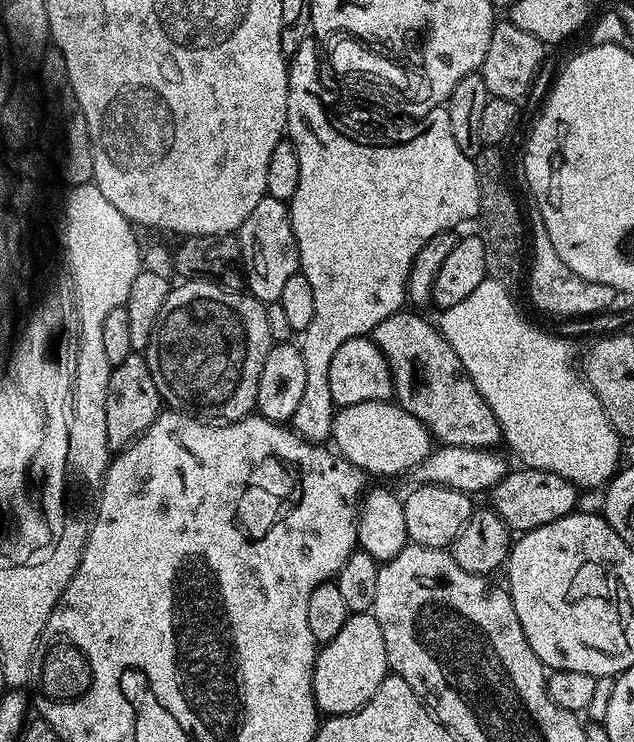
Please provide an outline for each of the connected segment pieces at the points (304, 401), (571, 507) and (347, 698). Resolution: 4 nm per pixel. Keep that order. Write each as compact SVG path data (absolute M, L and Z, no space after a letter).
M311 38L304 40L302 46L298 46L298 50L290 57L288 65L288 97L286 98L288 127L286 136L287 139L294 142L294 146L298 150L298 190L290 202L292 229L295 232L296 245L300 250L300 272L306 278L306 282L310 282L310 288L314 290L315 300L314 318L307 330L302 333L301 340L304 341L299 341L298 344L302 358L306 362L306 391L302 393L302 399L298 401L298 410L294 410L290 427L303 440L310 440L314 444L323 445L331 437L332 423L336 417L338 407L330 394L330 362L334 359L334 354L338 354L338 346L342 346L342 342L346 342L350 338L368 336L378 326L378 322L390 318L390 314L401 311L405 307L410 266L414 262L418 250L422 250L422 246L426 246L426 242L430 242L430 238L434 238L443 232L459 229L458 226L463 220L468 220L471 216L472 219L479 217L480 183L476 177L476 165L473 157L462 154L462 150L458 150L458 142L454 142L454 130L450 130L450 114L447 107L432 106L436 108L430 109L428 117L421 122L420 133L413 140L412 137L405 139L404 144L396 148L364 148L360 144L348 140L348 136L343 136L332 125L332 112L330 110L332 108L332 96L328 96L328 92L324 92L324 88L320 85L318 61L314 51L315 45L315 40Z
M517 467L509 470L490 493L490 507L502 518L502 522L513 534L523 534L530 530L538 530L538 526L546 526L546 522L558 522L558 518L569 516L577 511L576 498L578 489L566 478L558 474L550 474L546 470Z
M353 612L337 637L316 653L312 675L312 693L316 699L316 707L325 717L345 716L356 712L366 702L370 702L378 686L382 686L389 674L382 626L378 626L371 612Z

